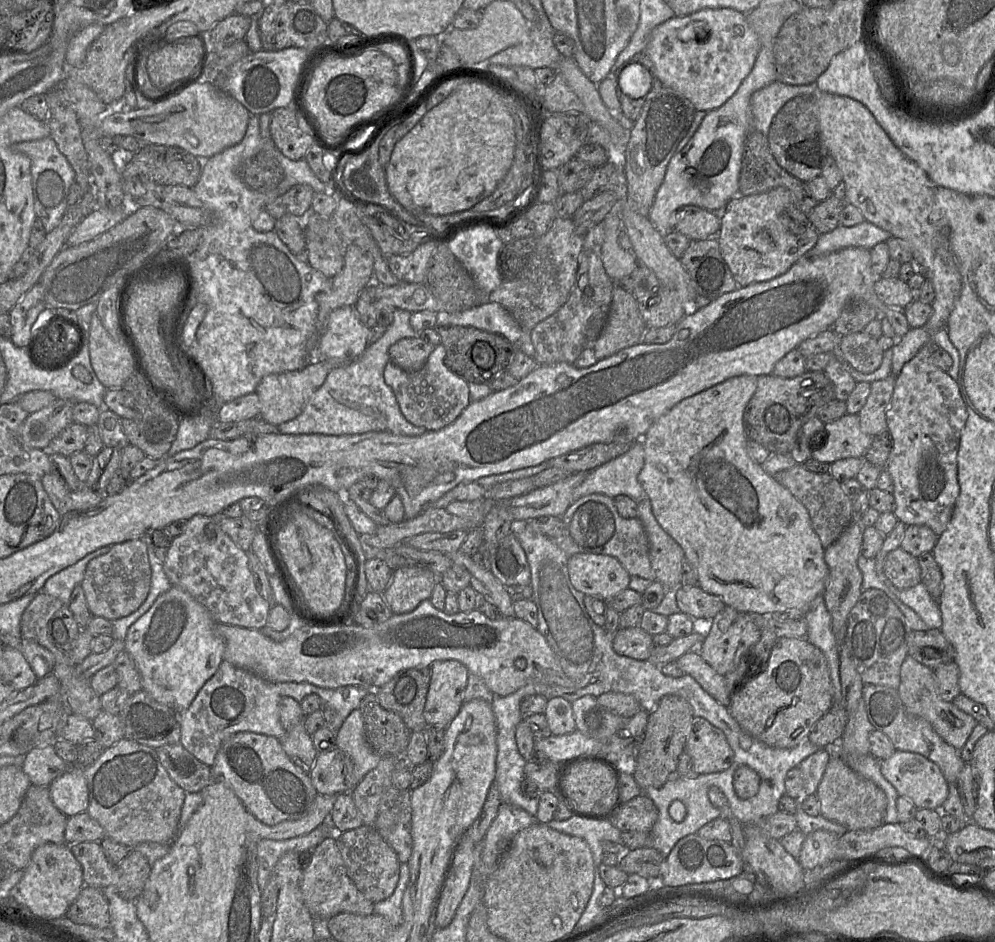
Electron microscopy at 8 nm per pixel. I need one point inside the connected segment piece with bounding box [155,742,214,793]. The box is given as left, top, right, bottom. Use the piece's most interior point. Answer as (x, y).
(193, 776)

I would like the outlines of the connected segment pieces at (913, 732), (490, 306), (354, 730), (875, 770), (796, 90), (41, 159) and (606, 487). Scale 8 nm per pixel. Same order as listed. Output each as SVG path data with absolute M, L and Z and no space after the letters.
M864 684L862 696L869 721L876 730L891 740L896 750L921 754L939 766L948 783L957 785L959 775L966 764L960 751L946 743L928 721L907 712L897 689Z
M492 301L457 313L442 311L437 314L438 325L473 327L502 335L511 343L517 343L522 335L522 328L511 313Z
M355 709L349 714L335 733L335 739L337 747L351 759L356 770L356 778L359 782L381 760L381 756L371 749L365 739L360 709Z
M869 754L859 758L858 761L851 761L850 767L864 778L874 782L885 793L887 797L887 808L884 823L898 823L897 799L899 794L892 784L882 775L880 761Z
M775 81L757 90L750 100L751 129L767 136L772 120L785 103L799 95L817 94L816 82L790 85Z
M49 136L40 140L19 142L12 150L28 156L31 160L30 173L34 198L34 211L47 233L53 231L67 211L67 197L75 181L75 173L66 157L60 152L55 140Z
M637 441L623 455L587 472L583 482L574 489L574 500L598 493L611 498L626 495L638 502L646 498L638 480L643 466L644 446Z

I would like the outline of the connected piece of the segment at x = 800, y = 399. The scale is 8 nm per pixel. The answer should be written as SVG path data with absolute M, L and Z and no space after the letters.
M806 371L794 378L771 374L758 376L757 388L743 414L746 437L765 447L771 454L790 455L799 429L833 400L834 385L824 372Z

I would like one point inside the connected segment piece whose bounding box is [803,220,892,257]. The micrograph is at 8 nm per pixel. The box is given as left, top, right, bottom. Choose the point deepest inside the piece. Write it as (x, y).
(866, 235)

